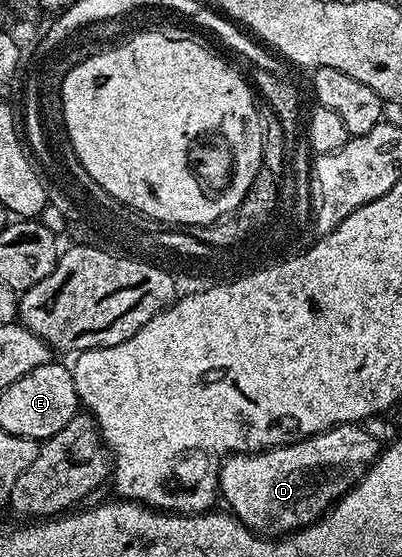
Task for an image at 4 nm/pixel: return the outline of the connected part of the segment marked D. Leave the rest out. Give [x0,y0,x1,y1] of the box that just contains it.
[220,424,381,539]

